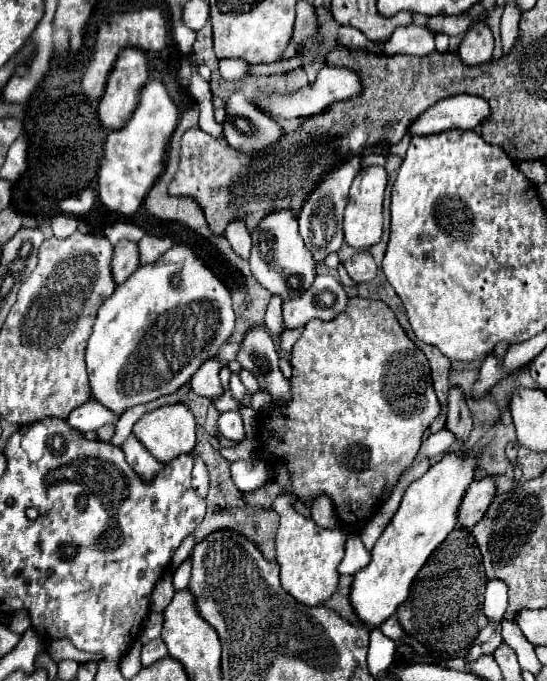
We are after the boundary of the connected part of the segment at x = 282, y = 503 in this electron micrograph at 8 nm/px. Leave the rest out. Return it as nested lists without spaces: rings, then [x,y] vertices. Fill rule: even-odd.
[[[275,464],[273,470],[277,472],[277,484],[281,494],[273,502],[273,508],[281,516],[279,532],[277,532],[277,564],[281,566],[281,586],[287,594],[291,594],[297,602],[305,606],[323,604],[329,596],[333,596],[339,588],[339,572],[337,566],[343,560],[345,538],[341,530],[325,530],[317,526],[311,518],[303,518],[295,512],[291,504],[291,478],[285,464]]]

